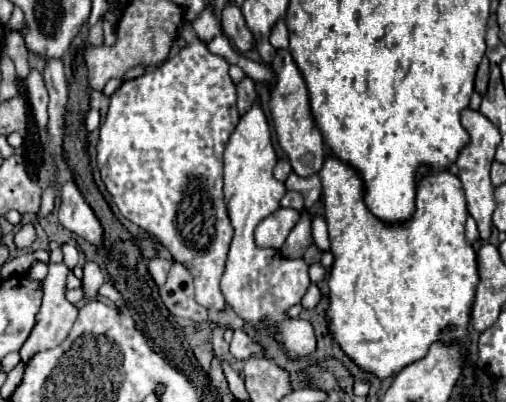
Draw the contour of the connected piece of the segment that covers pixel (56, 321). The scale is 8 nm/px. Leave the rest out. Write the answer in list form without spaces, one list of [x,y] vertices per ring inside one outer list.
[[[48,263],[48,277],[42,281],[42,291],[44,291],[44,299],[42,299],[42,307],[36,315],[36,325],[30,333],[30,337],[26,339],[26,343],[22,345],[20,349],[20,355],[22,355],[22,363],[28,363],[32,359],[34,353],[38,351],[46,351],[46,349],[52,349],[56,345],[60,345],[68,331],[72,329],[76,317],[78,317],[78,309],[66,301],[64,293],[66,293],[66,275],[68,275],[68,267],[64,263]]]

